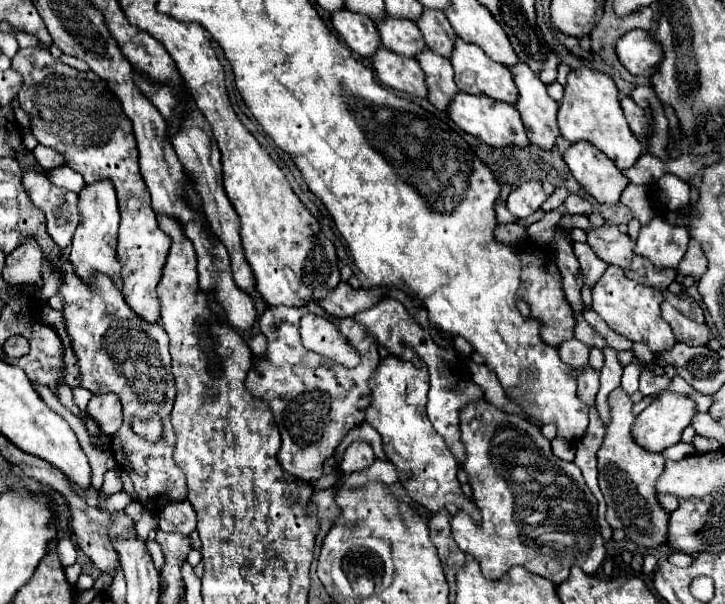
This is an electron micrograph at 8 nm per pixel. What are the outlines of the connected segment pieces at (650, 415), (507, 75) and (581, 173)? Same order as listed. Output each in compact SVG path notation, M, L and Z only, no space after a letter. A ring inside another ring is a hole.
M666 391L658 397L654 397L652 403L638 415L638 419L634 423L634 429L632 429L634 439L650 451L664 451L666 447L672 447L674 443L680 441L682 431L692 423L696 413L698 413L696 403L688 395Z
M460 37L454 43L454 51L450 55L454 73L456 73L456 85L460 91L472 93L472 95L488 95L496 101L506 101L506 103L516 103L518 99L518 89L512 81L512 73L508 67L504 67L498 61L492 61L478 45L466 43Z
M582 141L572 143L564 153L564 163L572 171L574 179L600 203L618 203L624 187L630 183L622 171L600 153L594 145Z

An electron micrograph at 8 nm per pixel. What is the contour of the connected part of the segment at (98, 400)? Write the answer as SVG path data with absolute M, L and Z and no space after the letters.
M94 393L88 403L88 413L100 423L106 435L114 435L122 425L122 403L112 393Z

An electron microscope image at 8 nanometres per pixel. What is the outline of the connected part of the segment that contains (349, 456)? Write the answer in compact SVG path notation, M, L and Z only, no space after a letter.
M354 441L350 443L350 447L344 453L344 459L340 463L340 469L346 473L354 473L354 471L362 471L366 469L372 461L374 461L374 453L370 443L366 441Z

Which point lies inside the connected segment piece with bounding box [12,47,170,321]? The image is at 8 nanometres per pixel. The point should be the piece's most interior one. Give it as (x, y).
(76, 113)

